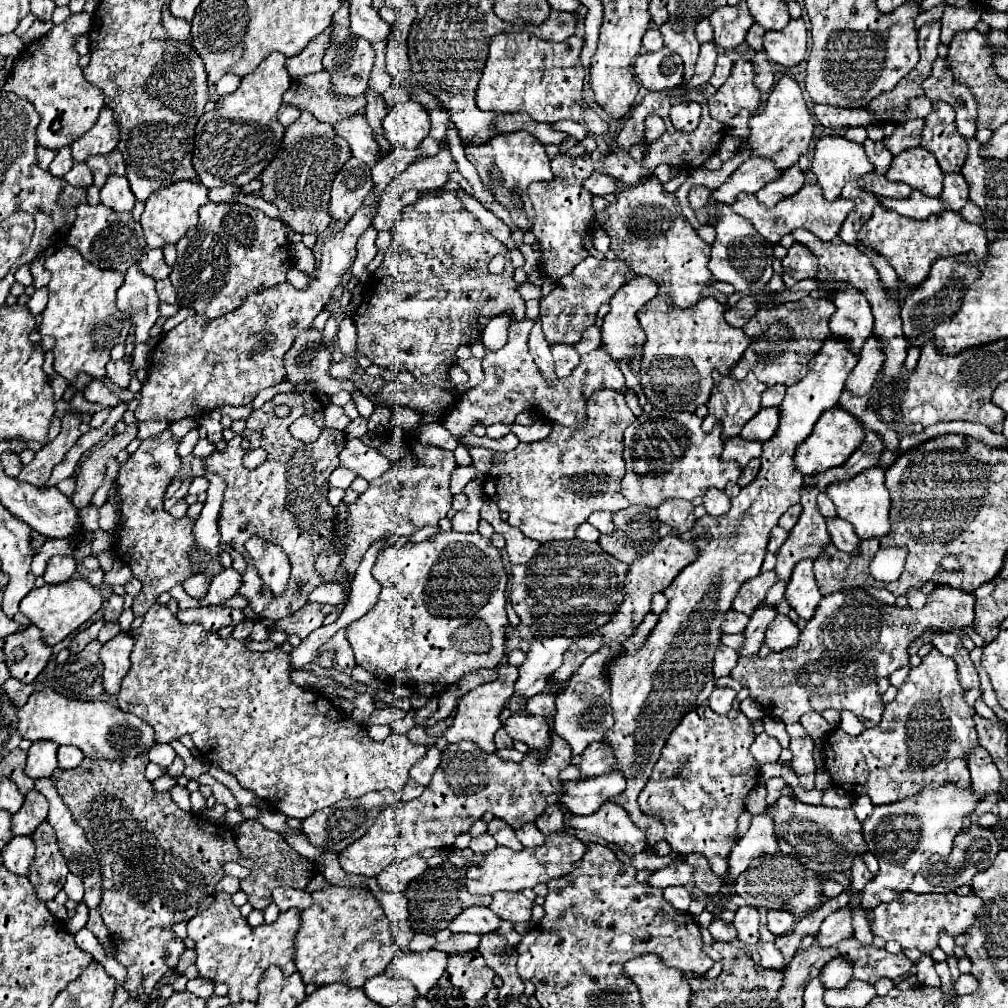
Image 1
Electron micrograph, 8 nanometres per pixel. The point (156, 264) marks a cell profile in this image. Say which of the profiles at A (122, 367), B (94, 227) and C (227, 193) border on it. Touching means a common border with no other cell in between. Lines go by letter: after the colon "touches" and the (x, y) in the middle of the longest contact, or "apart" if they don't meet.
A: apart
B: touches (141, 256)
C: apart

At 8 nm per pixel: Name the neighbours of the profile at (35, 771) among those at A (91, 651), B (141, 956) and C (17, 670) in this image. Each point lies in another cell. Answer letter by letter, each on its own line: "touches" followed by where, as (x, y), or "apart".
A: apart
B: touches (53, 771)
C: apart

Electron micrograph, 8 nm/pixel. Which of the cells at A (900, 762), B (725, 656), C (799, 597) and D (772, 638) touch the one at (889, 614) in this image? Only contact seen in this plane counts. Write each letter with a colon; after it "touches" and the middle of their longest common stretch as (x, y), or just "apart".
A: touches (880, 719)
B: touches (734, 665)
C: touches (814, 611)
D: touches (790, 647)

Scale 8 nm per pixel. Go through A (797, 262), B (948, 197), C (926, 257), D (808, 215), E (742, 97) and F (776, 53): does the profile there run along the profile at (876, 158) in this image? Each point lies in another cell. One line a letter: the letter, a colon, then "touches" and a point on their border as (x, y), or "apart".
A: apart
B: apart
C: apart
D: apart
E: apart
F: apart

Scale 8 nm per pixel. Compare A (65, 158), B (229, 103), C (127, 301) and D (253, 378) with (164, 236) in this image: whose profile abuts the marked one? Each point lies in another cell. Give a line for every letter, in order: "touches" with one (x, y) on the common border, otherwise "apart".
A: apart
B: touches (203, 184)
C: apart
D: apart

